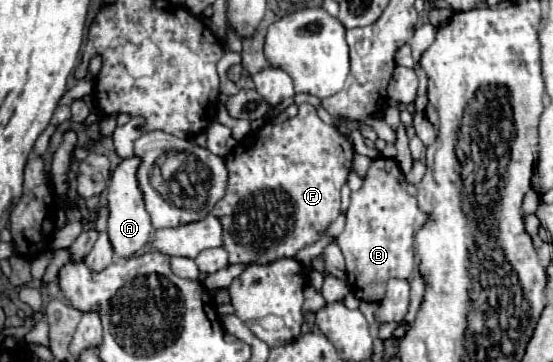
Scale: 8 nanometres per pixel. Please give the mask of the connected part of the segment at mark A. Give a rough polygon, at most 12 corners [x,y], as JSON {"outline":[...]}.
{"outline":[[137,157],[111,175],[107,233],[119,259],[153,235]]}

